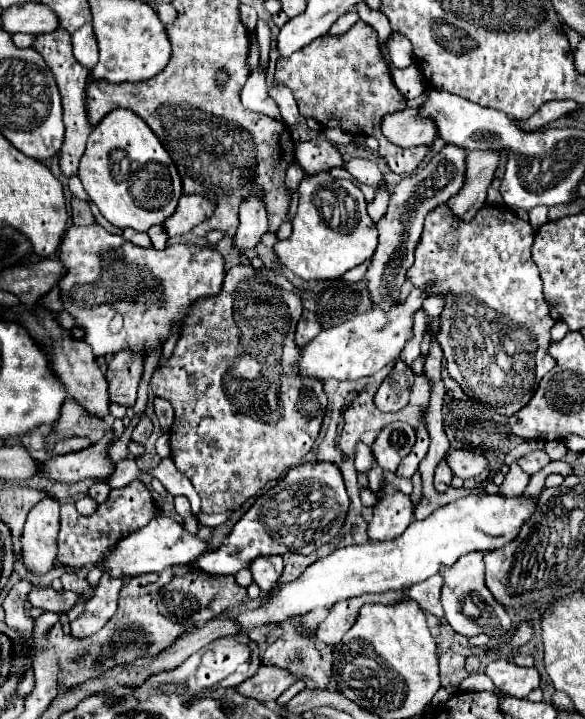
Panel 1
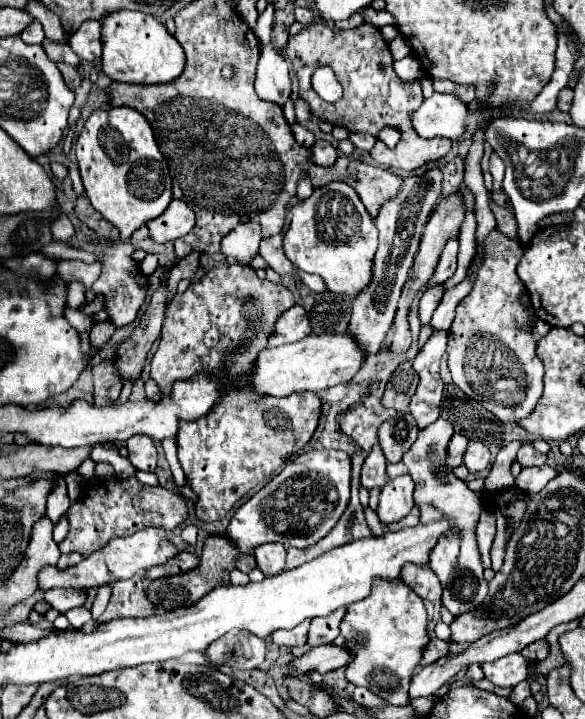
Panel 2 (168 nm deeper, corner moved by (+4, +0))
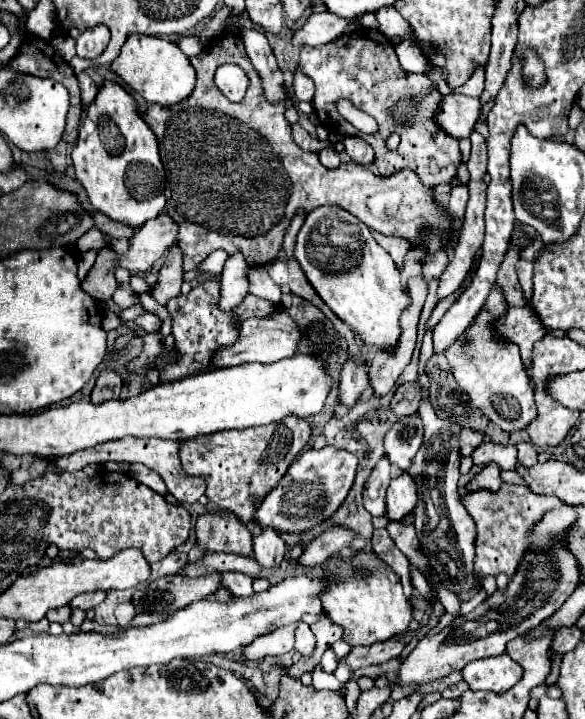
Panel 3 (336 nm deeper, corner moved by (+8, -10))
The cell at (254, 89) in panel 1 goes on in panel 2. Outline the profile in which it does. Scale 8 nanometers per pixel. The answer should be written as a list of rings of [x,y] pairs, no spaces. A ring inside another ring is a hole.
[[[271,3],[268,4],[267,8],[265,8],[265,10],[259,14],[257,26],[253,28],[253,30],[255,30],[255,34],[257,34],[257,38],[259,38],[259,42],[261,42],[263,46],[269,42],[269,36],[271,36],[274,11],[274,5]]]

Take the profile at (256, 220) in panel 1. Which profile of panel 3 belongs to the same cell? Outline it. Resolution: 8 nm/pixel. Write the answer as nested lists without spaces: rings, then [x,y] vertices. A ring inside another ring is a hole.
[[[235,252],[227,258],[223,274],[221,274],[221,308],[227,312],[235,308],[245,294],[249,292],[249,264],[241,252]]]

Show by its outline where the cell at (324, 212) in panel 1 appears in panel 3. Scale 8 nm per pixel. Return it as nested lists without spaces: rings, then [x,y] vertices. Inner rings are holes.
[[[329,204],[311,210],[307,214],[305,224],[301,226],[301,230],[297,234],[293,258],[299,262],[301,270],[305,272],[309,284],[319,294],[319,298],[343,322],[347,322],[353,328],[353,332],[357,332],[357,336],[363,340],[363,344],[367,348],[377,346],[379,350],[389,350],[397,344],[397,338],[401,334],[397,318],[409,304],[409,298],[407,298],[405,288],[401,286],[399,270],[393,264],[391,256],[373,240],[371,230],[359,218],[355,218],[353,214],[349,214],[347,210],[343,210],[339,206],[329,206]]]

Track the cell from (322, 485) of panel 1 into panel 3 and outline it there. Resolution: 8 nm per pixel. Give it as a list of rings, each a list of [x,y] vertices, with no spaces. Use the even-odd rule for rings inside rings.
[[[325,446],[321,450],[305,450],[287,470],[287,474],[279,480],[279,484],[257,504],[253,520],[261,528],[273,528],[279,534],[305,534],[307,530],[313,530],[319,522],[331,518],[337,508],[343,504],[347,498],[353,478],[355,478],[355,468],[357,468],[357,456],[345,450],[337,450],[331,446]]]

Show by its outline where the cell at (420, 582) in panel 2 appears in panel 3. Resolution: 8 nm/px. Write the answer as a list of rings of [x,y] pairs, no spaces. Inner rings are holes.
[[[385,528],[373,532],[371,546],[373,546],[373,552],[377,552],[377,556],[399,576],[406,598],[411,599],[411,594],[413,594],[413,580],[411,580],[409,560],[395,548],[395,544],[389,538],[389,534],[387,534]]]

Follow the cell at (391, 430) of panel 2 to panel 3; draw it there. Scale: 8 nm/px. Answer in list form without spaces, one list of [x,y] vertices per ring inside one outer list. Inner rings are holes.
[[[417,414],[399,418],[385,434],[385,456],[391,464],[407,470],[423,440],[423,426]]]

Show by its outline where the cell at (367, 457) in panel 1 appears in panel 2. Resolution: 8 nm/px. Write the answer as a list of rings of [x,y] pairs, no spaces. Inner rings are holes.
[[[373,446],[371,454],[365,458],[365,464],[361,470],[361,486],[367,490],[385,486],[385,482],[389,480],[385,468],[387,468],[387,460],[385,460],[383,450],[379,446]]]

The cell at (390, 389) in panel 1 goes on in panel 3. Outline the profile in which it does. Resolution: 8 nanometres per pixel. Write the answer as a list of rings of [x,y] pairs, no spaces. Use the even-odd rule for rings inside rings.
[[[403,382],[397,386],[391,398],[391,412],[397,416],[411,416],[417,412],[421,402],[421,386],[417,382]]]

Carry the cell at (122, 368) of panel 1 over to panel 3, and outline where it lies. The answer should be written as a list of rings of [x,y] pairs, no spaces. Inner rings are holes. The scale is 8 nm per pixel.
[[[173,246],[157,274],[157,282],[151,290],[151,296],[157,300],[157,304],[167,306],[167,302],[181,294],[183,284],[183,268],[181,268],[181,250]]]

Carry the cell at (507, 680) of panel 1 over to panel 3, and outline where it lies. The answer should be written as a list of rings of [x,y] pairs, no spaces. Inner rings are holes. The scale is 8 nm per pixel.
[[[501,654],[477,660],[465,666],[461,674],[471,690],[491,690],[495,694],[503,694],[521,680],[523,668],[513,662],[507,654]]]

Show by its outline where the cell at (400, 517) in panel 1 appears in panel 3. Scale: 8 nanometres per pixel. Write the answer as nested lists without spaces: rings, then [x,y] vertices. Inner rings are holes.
[[[401,474],[399,478],[393,478],[387,490],[385,506],[387,506],[387,518],[389,520],[405,520],[407,514],[413,512],[417,500],[415,500],[415,484],[409,474]]]

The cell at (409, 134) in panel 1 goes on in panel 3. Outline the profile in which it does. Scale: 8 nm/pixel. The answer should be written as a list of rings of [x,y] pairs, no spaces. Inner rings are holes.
[[[447,94],[439,102],[439,108],[433,116],[435,124],[455,140],[469,138],[473,132],[473,124],[477,122],[479,98],[469,98],[463,94]]]

